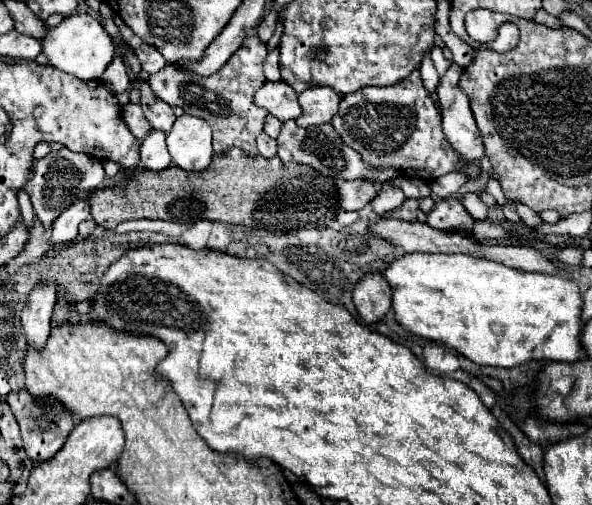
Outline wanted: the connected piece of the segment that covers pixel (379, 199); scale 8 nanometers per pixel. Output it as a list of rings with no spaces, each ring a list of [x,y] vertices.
[[[384,183],[384,187],[376,193],[376,197],[374,197],[374,201],[370,201],[370,205],[372,205],[374,213],[382,217],[382,215],[386,215],[388,211],[400,207],[404,199],[406,199],[406,197],[404,197],[402,189],[394,187],[392,183]]]

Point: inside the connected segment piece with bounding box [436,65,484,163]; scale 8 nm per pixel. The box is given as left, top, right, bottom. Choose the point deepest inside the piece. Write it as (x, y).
(459, 125)

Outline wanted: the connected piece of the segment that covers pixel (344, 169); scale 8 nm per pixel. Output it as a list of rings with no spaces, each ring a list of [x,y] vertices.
[[[286,121],[280,135],[278,135],[278,157],[282,163],[304,163],[314,167],[316,171],[324,173],[326,177],[332,179],[368,179],[372,183],[378,181],[390,181],[396,179],[400,173],[396,169],[372,169],[366,165],[360,157],[358,151],[350,149],[336,133],[336,129],[326,123],[326,125],[316,125],[316,127],[298,127],[294,121]]]

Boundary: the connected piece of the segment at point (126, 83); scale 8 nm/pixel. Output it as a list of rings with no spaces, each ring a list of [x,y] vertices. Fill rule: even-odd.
[[[120,55],[114,57],[114,61],[108,65],[106,73],[102,75],[102,83],[112,91],[112,93],[124,93],[130,89],[130,77],[128,77],[128,69],[122,61]]]

